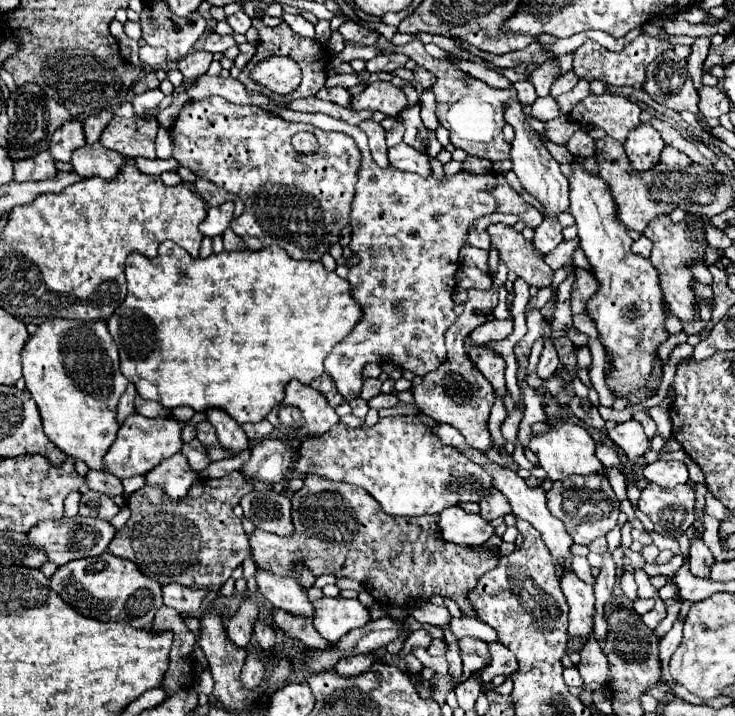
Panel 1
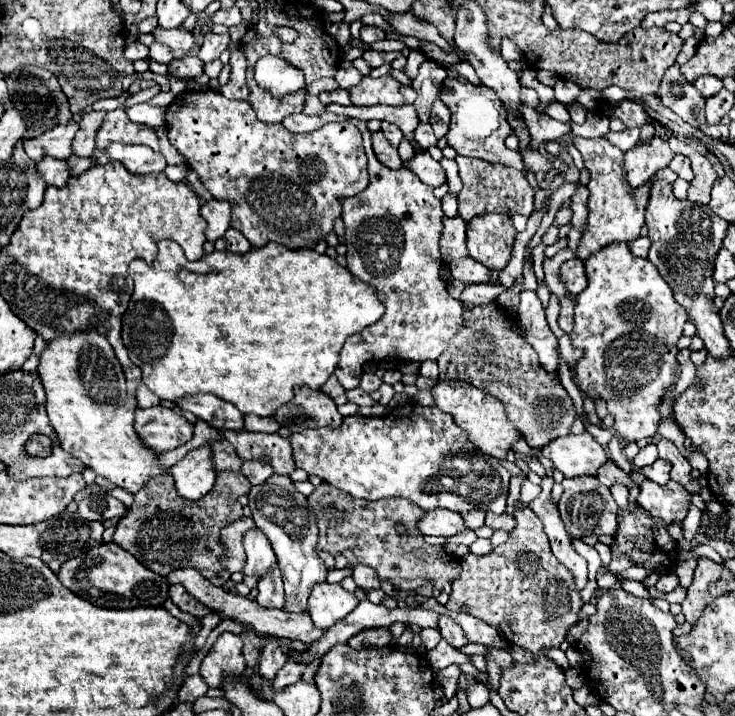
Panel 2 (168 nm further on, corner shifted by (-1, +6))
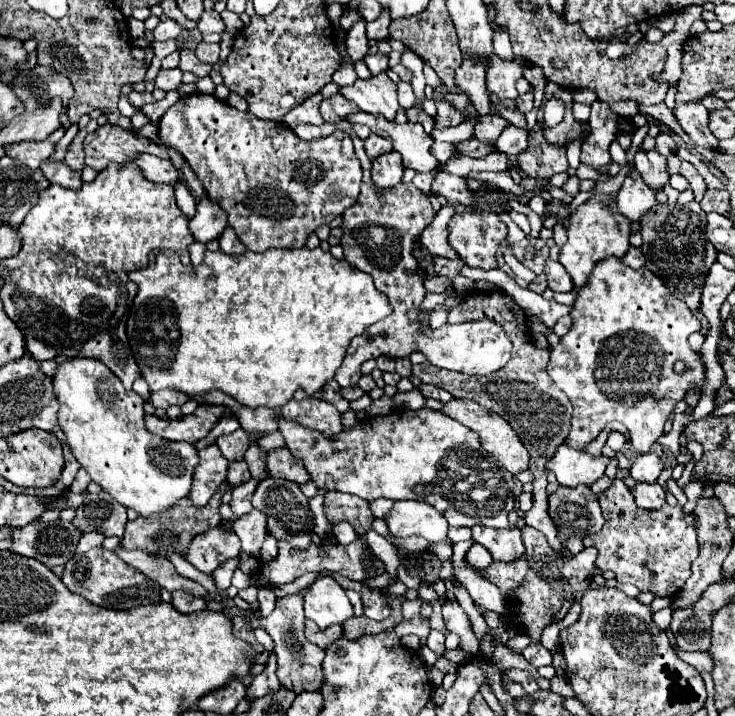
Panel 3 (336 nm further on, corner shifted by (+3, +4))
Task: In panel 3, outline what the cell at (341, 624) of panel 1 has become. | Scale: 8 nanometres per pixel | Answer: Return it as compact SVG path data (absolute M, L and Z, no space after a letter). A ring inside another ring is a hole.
M330 576L318 578L304 594L304 610L306 618L314 620L322 630L354 616L346 590Z

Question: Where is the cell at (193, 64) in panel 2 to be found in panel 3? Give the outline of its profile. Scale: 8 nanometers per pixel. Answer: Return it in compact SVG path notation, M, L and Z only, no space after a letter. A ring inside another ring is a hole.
M162 68L154 86L168 92L168 90L178 90L180 82L182 82L182 70L180 68L174 68L174 70L164 70Z

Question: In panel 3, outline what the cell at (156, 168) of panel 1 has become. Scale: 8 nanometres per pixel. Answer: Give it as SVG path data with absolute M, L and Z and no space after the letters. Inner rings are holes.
M144 154L144 156L138 156L134 162L136 162L136 166L144 172L144 176L146 176L150 182L176 184L176 182L180 180L180 170L176 170L176 168L172 166L172 162L168 162L168 160L162 160L162 158Z

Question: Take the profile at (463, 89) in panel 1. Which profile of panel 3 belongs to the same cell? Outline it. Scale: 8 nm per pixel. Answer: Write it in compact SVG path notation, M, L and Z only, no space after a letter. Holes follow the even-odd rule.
M356 22L352 26L352 30L348 30L348 36L346 36L346 50L350 54L350 58L353 62L363 60L367 56L369 48L368 38L366 36L366 22Z

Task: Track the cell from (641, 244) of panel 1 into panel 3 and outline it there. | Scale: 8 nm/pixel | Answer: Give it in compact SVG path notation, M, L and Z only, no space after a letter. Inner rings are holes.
M630 246L630 248L628 248L628 252L626 252L626 256L622 258L622 262L624 262L626 266L630 266L630 268L642 268L646 260L644 260L644 254L642 254L642 250L640 250L640 248Z

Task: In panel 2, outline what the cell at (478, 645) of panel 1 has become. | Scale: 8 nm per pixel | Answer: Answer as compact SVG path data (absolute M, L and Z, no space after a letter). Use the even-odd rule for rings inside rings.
M486 646L486 658L494 660L500 668L510 668L514 664L512 656L508 654L508 650L502 650L502 648L494 648L494 646Z

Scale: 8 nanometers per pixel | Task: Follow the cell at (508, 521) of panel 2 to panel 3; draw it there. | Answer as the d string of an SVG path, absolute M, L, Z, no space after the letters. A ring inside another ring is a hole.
M474 526L472 528L472 538L482 544L496 562L512 562L518 560L526 548L522 542L522 532L518 528L486 528L486 526Z

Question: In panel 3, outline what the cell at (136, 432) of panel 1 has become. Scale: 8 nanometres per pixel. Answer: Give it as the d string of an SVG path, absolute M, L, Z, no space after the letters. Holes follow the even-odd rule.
M200 406L192 416L180 416L174 420L154 414L146 416L146 428L148 432L154 432L168 440L186 440L190 444L196 444L208 436L212 424L220 420L220 412L224 412L224 406Z

